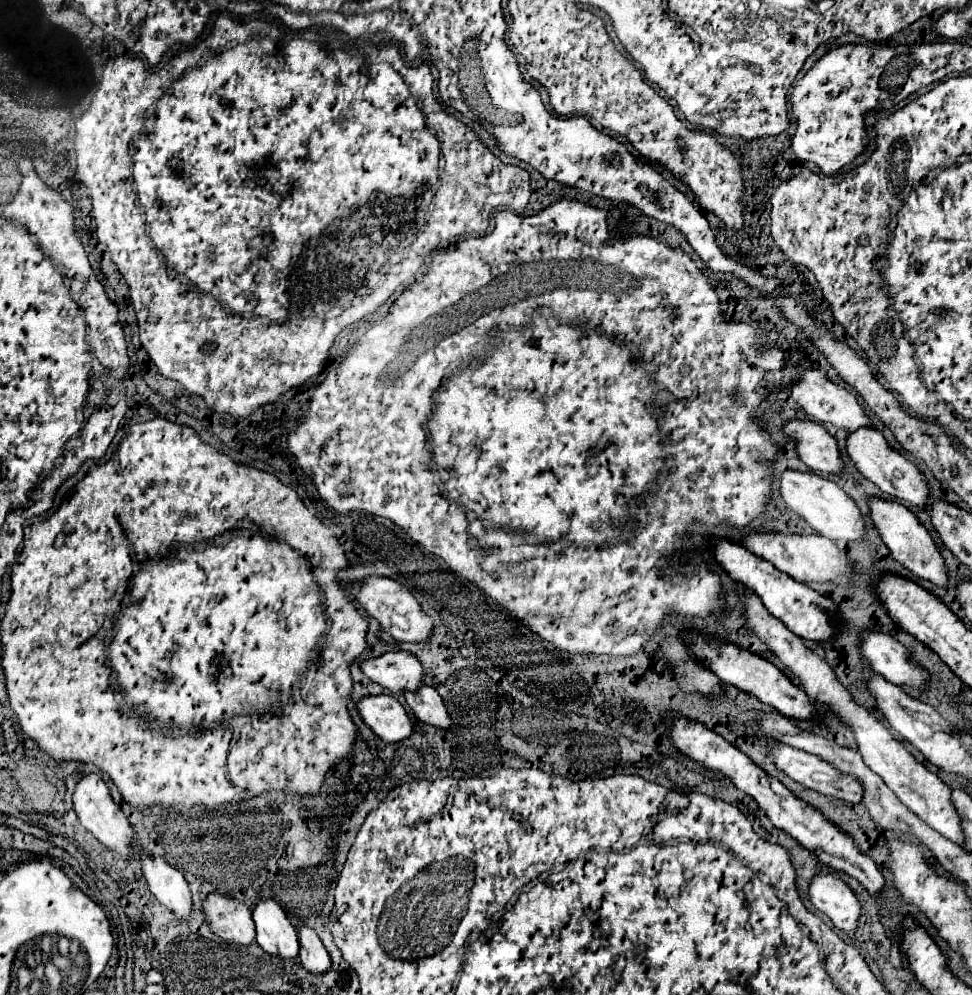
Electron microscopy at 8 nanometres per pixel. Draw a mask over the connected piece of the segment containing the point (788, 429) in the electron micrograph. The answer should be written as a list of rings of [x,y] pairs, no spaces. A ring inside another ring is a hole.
[[[789,419],[783,423],[783,433],[793,439],[799,459],[813,471],[841,473],[837,443],[823,425],[807,419]]]

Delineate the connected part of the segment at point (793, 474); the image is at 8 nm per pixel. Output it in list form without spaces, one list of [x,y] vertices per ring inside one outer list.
[[[785,469],[781,473],[781,489],[779,489],[785,505],[803,517],[819,535],[827,539],[843,539],[843,541],[857,541],[863,537],[863,517],[853,499],[845,495],[845,491],[817,473],[803,473]]]

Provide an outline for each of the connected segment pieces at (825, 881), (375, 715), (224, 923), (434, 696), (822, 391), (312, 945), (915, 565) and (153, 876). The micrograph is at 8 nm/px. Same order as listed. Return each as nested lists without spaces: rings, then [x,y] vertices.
[[[817,875],[809,885],[809,897],[815,909],[825,913],[839,931],[847,935],[857,931],[861,903],[837,875]]]
[[[393,695],[367,697],[357,703],[363,721],[389,745],[405,741],[413,731],[413,721]]]
[[[209,893],[205,897],[203,911],[207,921],[211,923],[211,931],[225,941],[241,945],[255,943],[255,923],[251,917],[251,909],[241,901],[219,893]]]
[[[423,685],[417,693],[407,693],[405,701],[413,709],[413,713],[419,721],[433,725],[437,729],[443,729],[443,731],[447,731],[451,727],[451,723],[453,723],[451,715],[447,711],[443,699],[439,697],[439,693],[433,687]]]
[[[805,369],[799,377],[799,381],[793,383],[791,387],[791,397],[803,407],[803,411],[807,411],[815,421],[825,421],[825,423],[833,423],[837,427],[847,429],[849,433],[859,429],[859,427],[869,427],[869,419],[865,417],[863,409],[857,403],[857,397],[847,391],[845,387],[829,381],[819,369]]]
[[[301,927],[299,929],[299,943],[301,943],[299,959],[311,975],[323,975],[331,969],[331,957],[315,931]]]
[[[867,497],[867,505],[869,505],[869,515],[873,519],[873,525],[877,529],[877,533],[881,535],[883,543],[889,547],[891,555],[895,561],[903,563],[913,575],[927,579],[939,587],[947,585],[947,575],[945,575],[945,565],[943,565],[943,557],[939,553],[939,549],[935,547],[933,537],[929,535],[929,531],[917,521],[917,517],[903,507],[897,501],[889,501],[883,497]]]
[[[141,855],[141,865],[155,899],[171,909],[179,919],[189,919],[193,915],[193,899],[185,877],[167,865],[163,857]]]

